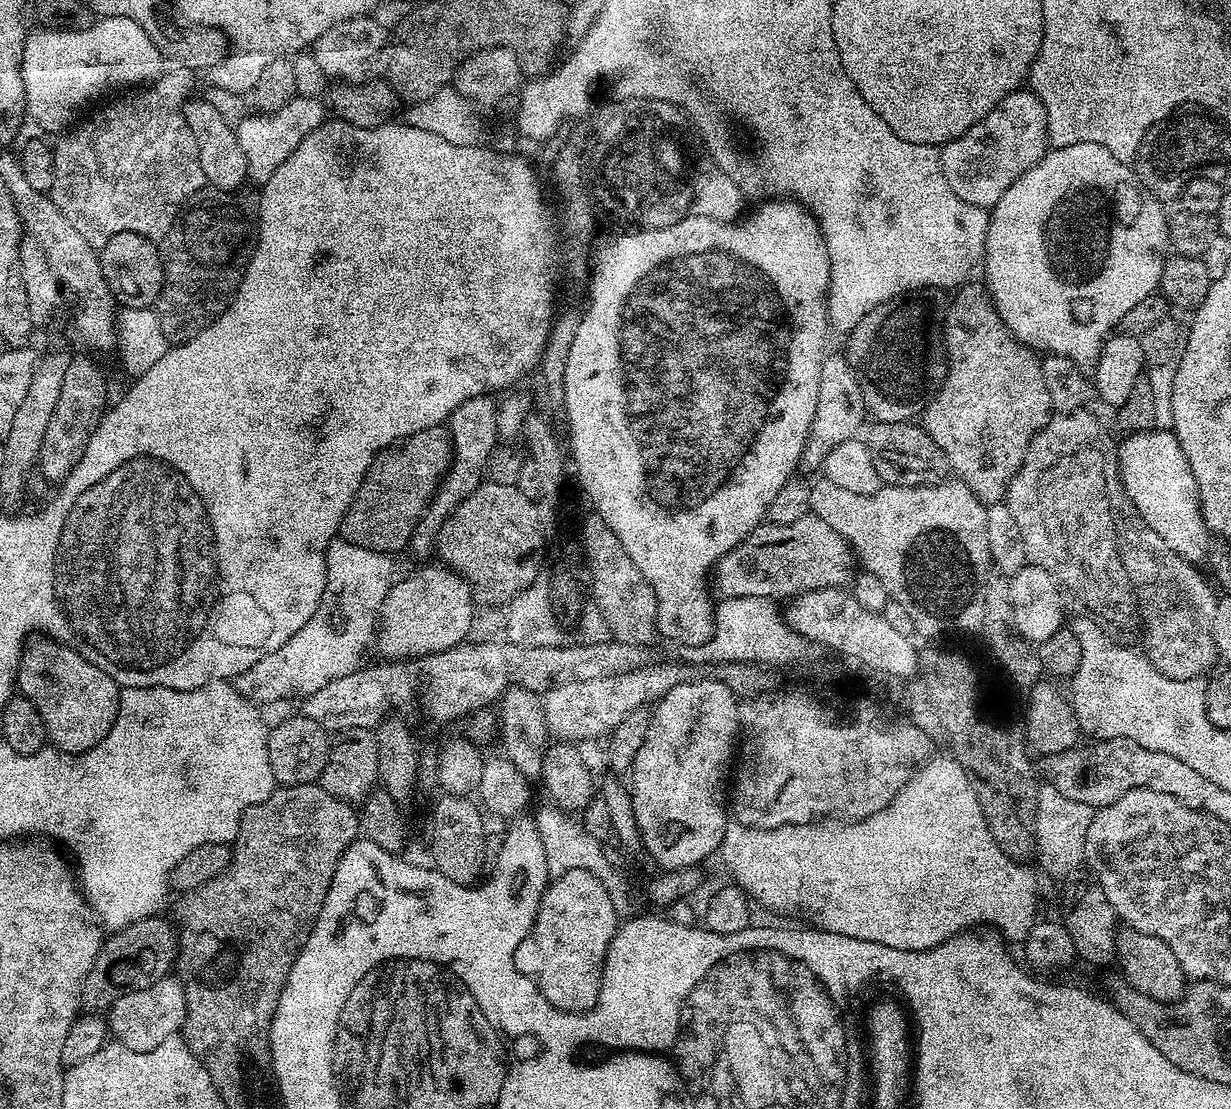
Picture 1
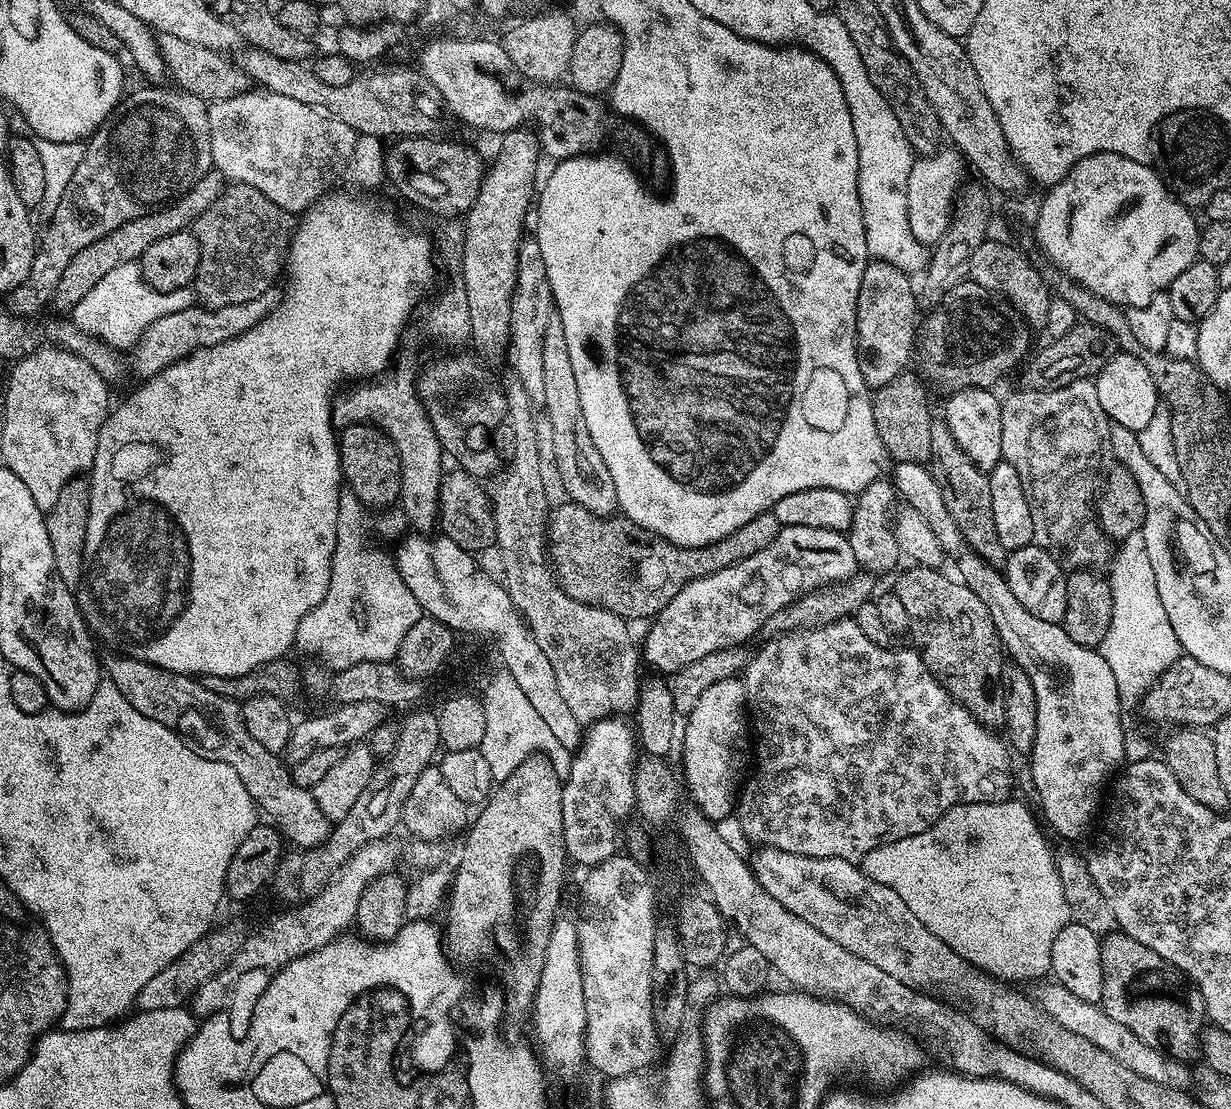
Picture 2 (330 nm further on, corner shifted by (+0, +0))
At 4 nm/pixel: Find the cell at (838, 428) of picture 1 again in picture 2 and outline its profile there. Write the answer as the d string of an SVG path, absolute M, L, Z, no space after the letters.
M869 259L868 265L864 268L862 274L862 282L858 286L858 298L856 299L856 352L860 356L860 369L862 370L862 378L868 383L869 389L875 390L886 386L886 382L890 382L894 378L898 378L900 373L909 367L908 359L912 356L912 343L915 345L918 340L918 327L916 328L916 300L918 304L918 296L912 293L912 284L909 273L899 272L896 268L891 268L889 264L883 264L881 260Z

